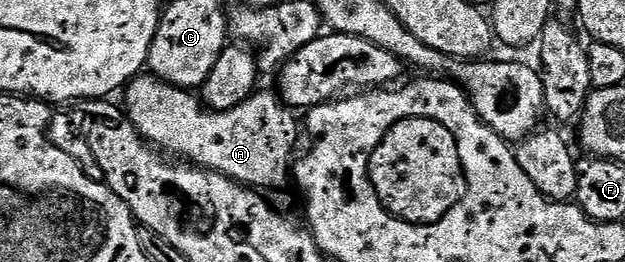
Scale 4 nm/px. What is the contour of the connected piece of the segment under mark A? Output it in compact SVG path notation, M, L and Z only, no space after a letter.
M150 73L136 75L127 84L125 94L127 94L126 118L130 119L139 134L156 148L164 152L172 151L172 153L167 153L194 166L205 167L209 171L220 171L225 177L243 184L244 187L252 189L283 187L287 179L289 183L289 172L293 167L291 154L294 153L295 146L299 143L301 123L300 120L299 123L295 120L296 112L288 107L278 94L259 95L260 93L255 93L233 109L212 111L198 94L192 93L186 87L175 87Z

